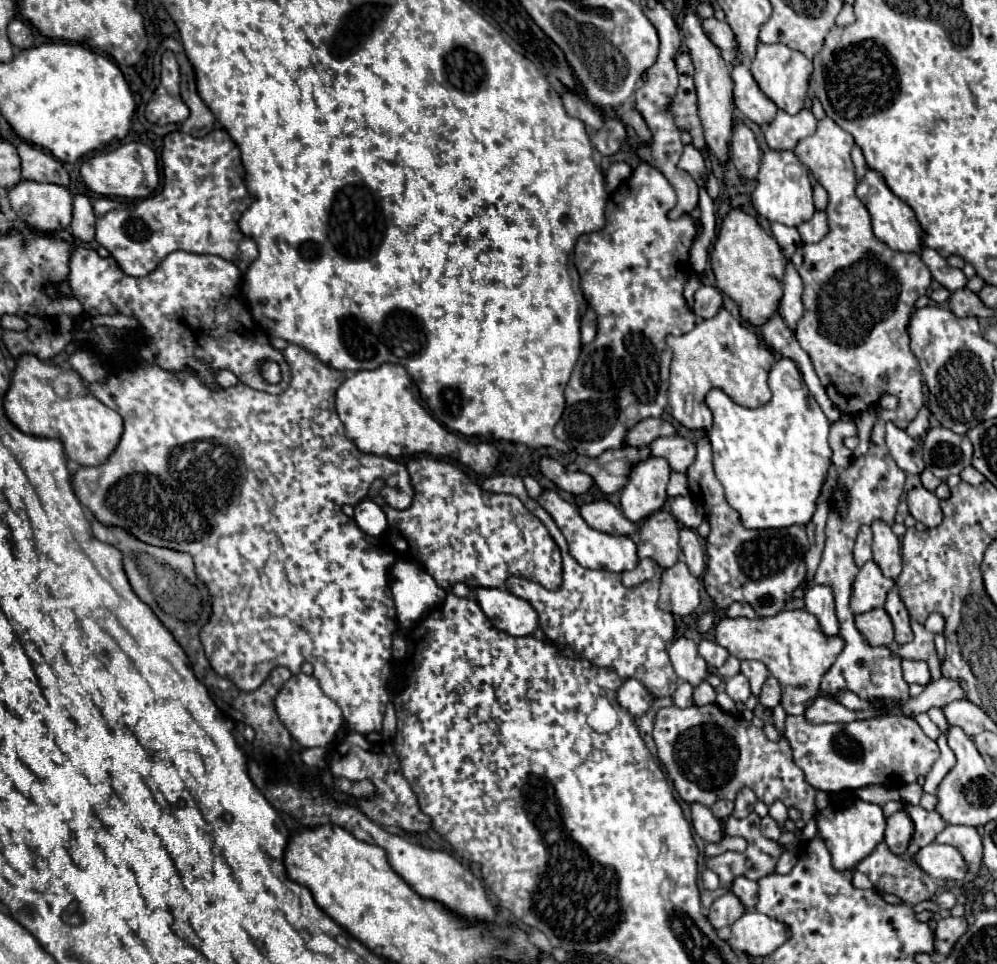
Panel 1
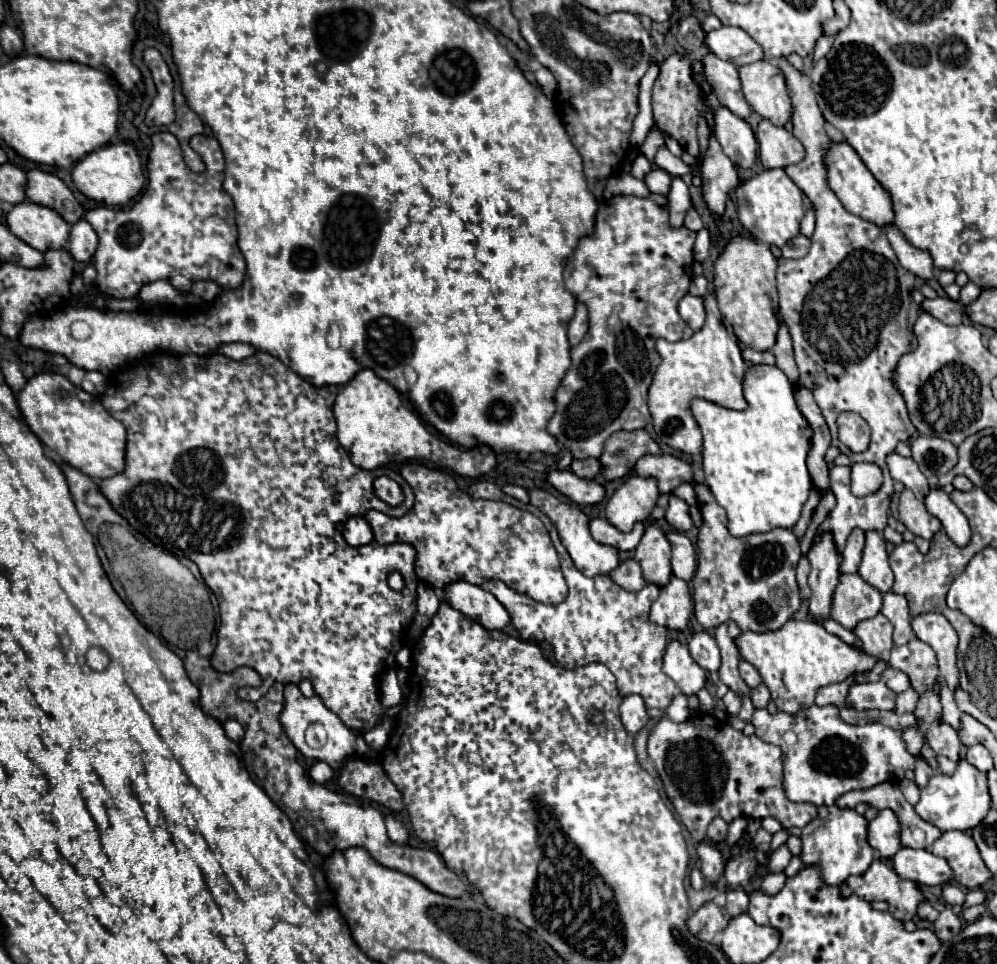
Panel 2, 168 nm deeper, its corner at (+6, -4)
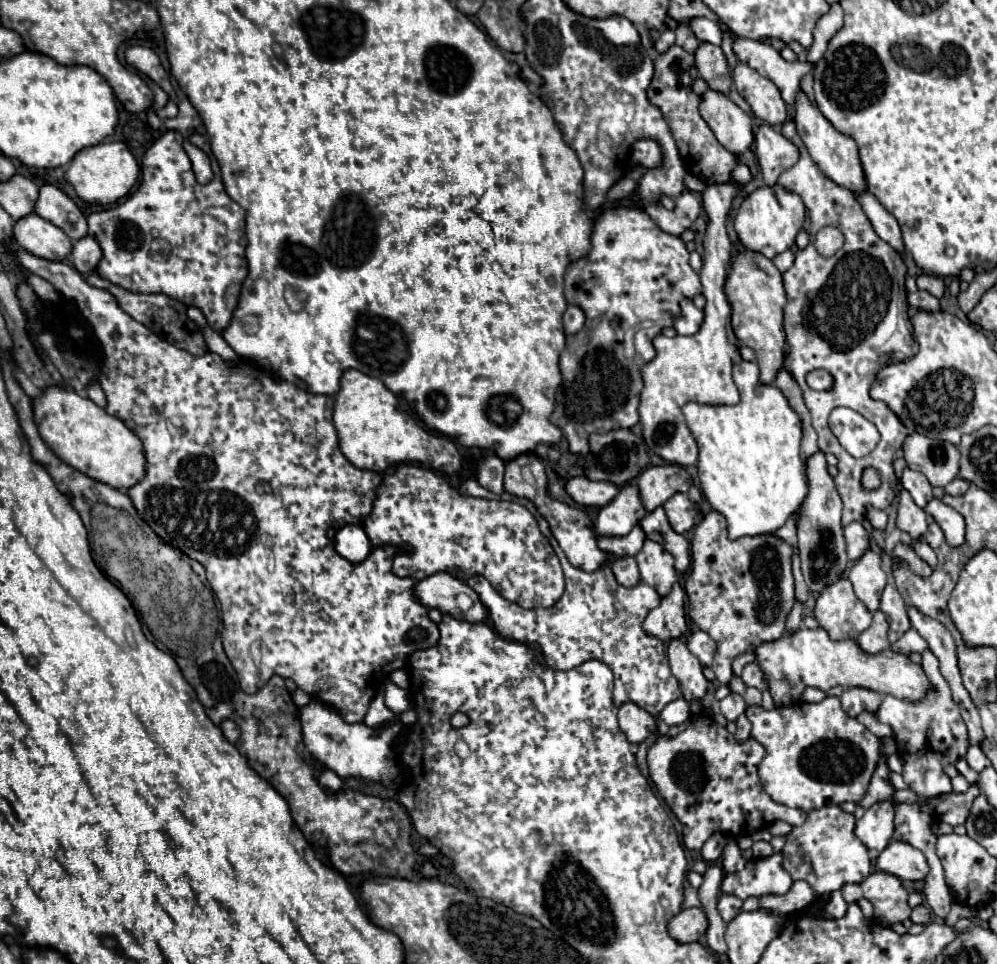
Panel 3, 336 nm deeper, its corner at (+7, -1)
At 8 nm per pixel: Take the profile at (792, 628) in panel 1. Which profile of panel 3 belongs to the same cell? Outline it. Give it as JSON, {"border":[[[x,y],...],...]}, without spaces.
{"border":[[[798,629],[796,633],[786,633],[784,637],[754,647],[756,663],[760,665],[768,691],[776,707],[792,705],[800,701],[806,687],[818,687],[828,691],[830,687],[866,687],[876,693],[890,693],[900,699],[918,701],[928,691],[928,679],[920,665],[910,663],[908,657],[884,649],[878,655],[864,653],[854,639],[832,641],[824,629]]]}

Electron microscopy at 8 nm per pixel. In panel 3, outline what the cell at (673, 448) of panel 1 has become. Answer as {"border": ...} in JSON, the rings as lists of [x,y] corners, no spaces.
{"border":[[[652,465],[638,475],[638,489],[648,511],[664,505],[674,493],[686,493],[692,477],[682,465]]]}

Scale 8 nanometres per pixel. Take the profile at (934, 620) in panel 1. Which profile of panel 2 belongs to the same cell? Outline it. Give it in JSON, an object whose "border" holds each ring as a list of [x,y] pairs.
{"border":[[[929,612],[915,616],[911,620],[911,628],[919,640],[927,642],[939,660],[939,676],[947,682],[949,690],[955,692],[959,684],[959,668],[957,668],[957,632],[945,620],[943,614]]]}

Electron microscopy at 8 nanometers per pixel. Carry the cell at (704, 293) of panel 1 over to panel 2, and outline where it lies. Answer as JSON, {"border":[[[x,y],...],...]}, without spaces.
{"border":[[[687,294],[681,302],[679,302],[679,314],[681,318],[691,326],[693,332],[701,330],[701,326],[705,324],[705,308],[703,308],[703,300],[695,298],[691,294]]]}

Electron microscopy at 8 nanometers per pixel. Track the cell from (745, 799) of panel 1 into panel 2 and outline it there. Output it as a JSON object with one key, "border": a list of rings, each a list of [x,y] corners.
{"border":[[[741,816],[741,818],[735,818],[731,824],[729,824],[729,834],[727,834],[727,844],[729,846],[735,846],[739,842],[739,838],[745,834],[747,830],[747,820]]]}

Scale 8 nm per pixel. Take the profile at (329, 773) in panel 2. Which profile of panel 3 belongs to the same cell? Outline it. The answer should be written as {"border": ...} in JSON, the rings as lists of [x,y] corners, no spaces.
{"border":[[[326,769],[326,771],[322,771],[322,775],[320,775],[320,785],[326,789],[326,791],[338,791],[340,787],[342,787],[342,779],[334,773],[334,771],[330,771],[330,769]]]}

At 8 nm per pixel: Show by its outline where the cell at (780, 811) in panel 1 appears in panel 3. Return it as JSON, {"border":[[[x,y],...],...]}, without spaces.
{"border":[[[774,853],[764,859],[752,859],[742,873],[730,873],[722,881],[722,893],[746,899],[750,895],[782,895],[790,889],[792,877],[784,869],[784,855]]]}

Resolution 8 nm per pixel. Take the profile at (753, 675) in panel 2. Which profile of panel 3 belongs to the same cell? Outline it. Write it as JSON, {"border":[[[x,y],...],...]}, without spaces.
{"border":[[[748,663],[748,665],[744,667],[744,671],[742,671],[742,681],[744,681],[748,687],[756,687],[756,689],[760,689],[760,691],[766,689],[766,681],[764,681],[762,671],[760,671],[760,667],[758,667],[756,663]]]}

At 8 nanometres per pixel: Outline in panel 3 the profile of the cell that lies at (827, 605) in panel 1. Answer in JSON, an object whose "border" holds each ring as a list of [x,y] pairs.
{"border":[[[816,453],[808,459],[808,497],[804,499],[798,515],[798,549],[802,559],[802,575],[810,591],[818,593],[832,581],[838,581],[848,565],[848,557],[844,553],[844,537],[840,527],[842,501],[838,491],[834,489],[834,481],[826,471],[824,453]]]}

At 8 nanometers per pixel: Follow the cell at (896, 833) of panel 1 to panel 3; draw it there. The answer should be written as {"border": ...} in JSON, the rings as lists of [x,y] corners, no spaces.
{"border":[[[888,801],[866,809],[864,817],[856,821],[856,837],[874,851],[884,851],[894,837],[894,805]]]}

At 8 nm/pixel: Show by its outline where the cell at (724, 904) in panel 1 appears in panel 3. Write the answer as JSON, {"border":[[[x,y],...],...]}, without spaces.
{"border":[[[700,907],[682,909],[668,923],[668,931],[672,933],[672,937],[676,937],[682,943],[704,939],[706,929],[708,929],[708,919],[706,919],[706,913]]]}

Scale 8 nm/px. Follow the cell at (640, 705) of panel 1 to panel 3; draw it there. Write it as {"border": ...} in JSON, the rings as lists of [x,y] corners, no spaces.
{"border":[[[628,701],[620,707],[618,723],[620,723],[620,729],[624,731],[624,735],[628,737],[630,743],[640,743],[650,733],[656,731],[656,719],[632,701]]]}

